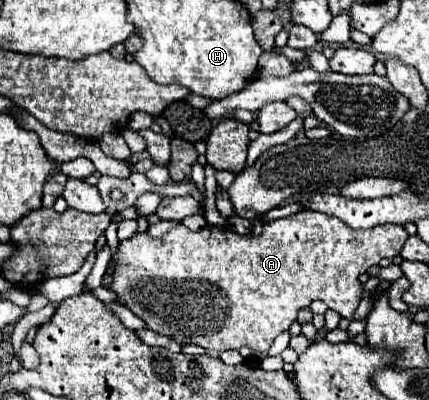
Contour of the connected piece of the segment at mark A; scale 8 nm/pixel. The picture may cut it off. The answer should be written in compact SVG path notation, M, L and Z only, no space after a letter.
M299 211L295 215L289 215L289 217L283 217L283 219L275 219L275 221L267 221L265 227L263 227L263 233L261 235L239 235L227 227L203 227L201 231L189 231L185 225L177 225L175 229L171 229L169 233L165 233L163 237L151 237L149 233L137 233L125 241L119 243L117 247L117 253L113 255L113 271L111 271L111 285L109 289L117 293L117 299L127 307L131 309L137 317L141 317L147 325L147 329L159 333L159 335L167 335L171 337L173 341L177 341L179 345L183 343L195 343L195 345L201 345L203 349L207 351L215 351L215 353L221 353L221 351L227 351L227 349L241 349L243 345L249 345L253 351L269 351L273 339L281 333L281 331L287 331L291 327L291 323L297 319L297 311L307 307L313 299L321 299L327 303L329 309L337 311L341 317L345 319L351 319L355 309L359 307L359 301L361 301L361 291L363 291L363 283L359 281L359 275L369 271L369 267L377 265L383 257L395 257L405 239L407 239L407 231L401 227L401 225L391 225L391 223L385 223L385 225L375 225L371 229L351 229L349 225L345 225L341 219L337 217L331 217L331 215L325 215L325 213L317 213L317 211Z

